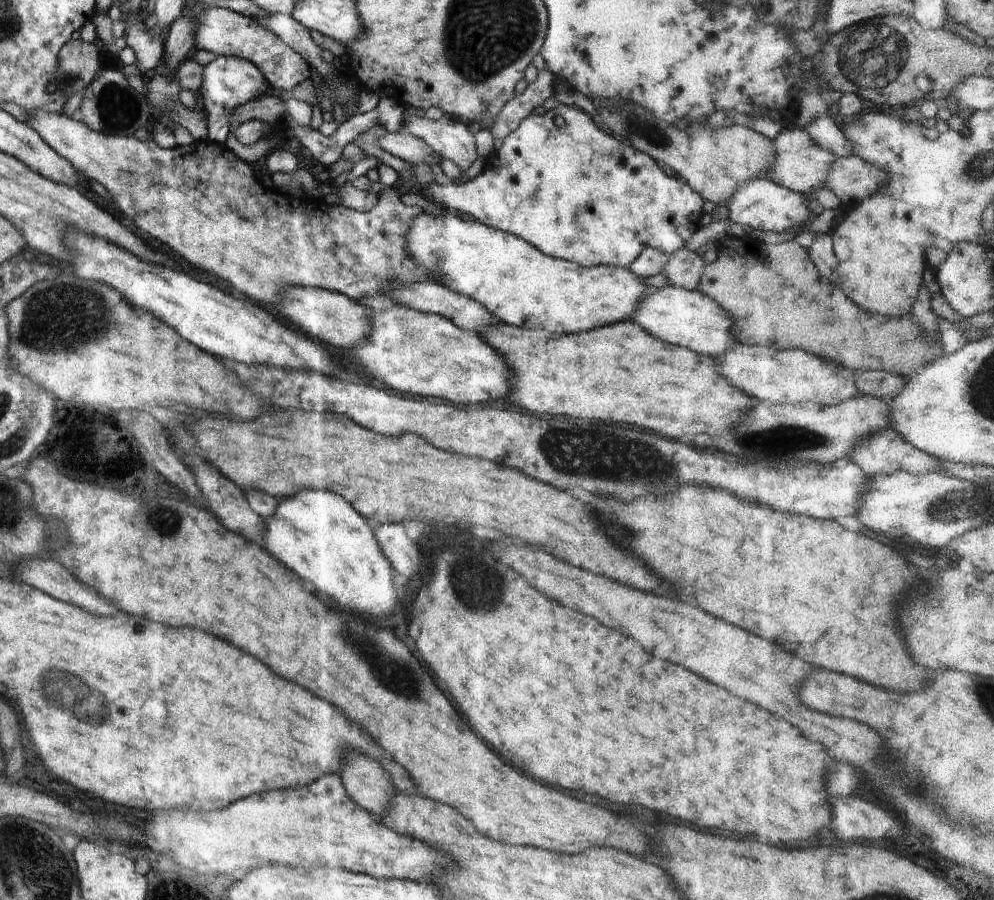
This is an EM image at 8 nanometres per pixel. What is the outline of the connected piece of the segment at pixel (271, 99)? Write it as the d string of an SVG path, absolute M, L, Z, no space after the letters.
M271 93L264 94L259 99L247 102L233 110L231 123L238 121L241 124L249 120L259 120L263 123L274 123L288 114L287 104L281 98Z

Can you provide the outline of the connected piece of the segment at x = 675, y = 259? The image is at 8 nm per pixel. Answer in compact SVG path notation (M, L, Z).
M687 248L676 250L660 272L672 287L696 291L704 274L705 263L696 252Z

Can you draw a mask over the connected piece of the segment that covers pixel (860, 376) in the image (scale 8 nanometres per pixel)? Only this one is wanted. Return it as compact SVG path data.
M886 371L854 372L853 379L860 394L878 397L892 403L905 387L906 378Z

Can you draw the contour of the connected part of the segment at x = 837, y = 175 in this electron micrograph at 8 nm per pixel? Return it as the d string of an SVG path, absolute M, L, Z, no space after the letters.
M853 155L848 158L837 157L828 166L824 186L840 199L841 206L848 208L865 201L888 180L888 171Z

